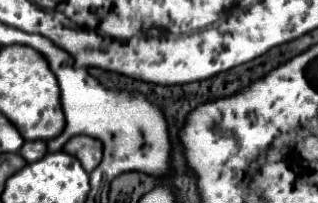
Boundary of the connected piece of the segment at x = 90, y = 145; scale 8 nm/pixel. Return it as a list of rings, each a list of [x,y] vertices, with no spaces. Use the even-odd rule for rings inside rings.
[[[76,135],[64,145],[66,153],[72,153],[82,165],[86,173],[92,173],[100,161],[102,161],[102,143],[98,139],[86,137],[86,135]]]

